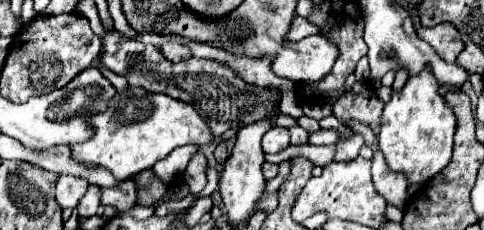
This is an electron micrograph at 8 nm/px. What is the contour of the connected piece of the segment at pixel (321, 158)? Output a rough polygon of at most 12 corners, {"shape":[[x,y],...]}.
{"shape":[[290,145],[286,151],[266,155],[268,163],[306,157],[314,165],[328,165],[336,145]]}

